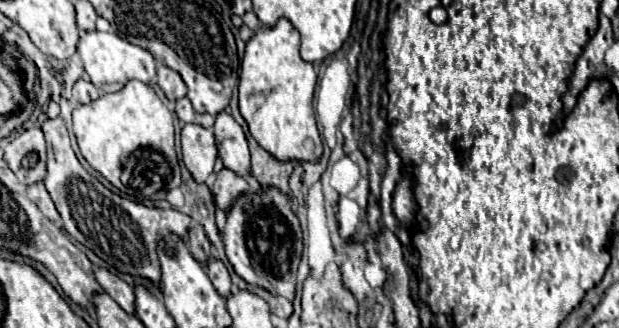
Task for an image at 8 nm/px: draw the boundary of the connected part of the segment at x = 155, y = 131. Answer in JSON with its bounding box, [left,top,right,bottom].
[73,80,181,204]

